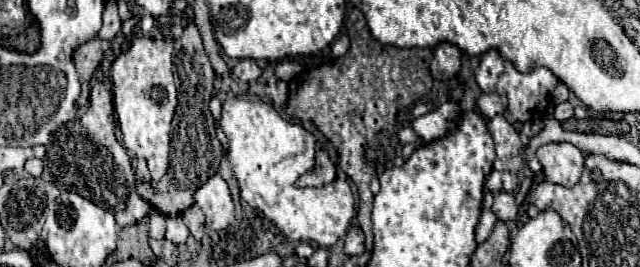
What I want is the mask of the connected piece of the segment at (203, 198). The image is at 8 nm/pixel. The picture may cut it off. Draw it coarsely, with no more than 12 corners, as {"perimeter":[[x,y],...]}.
{"perimeter":[[220,174],[194,192],[206,226],[222,230],[234,220],[230,188]]}

